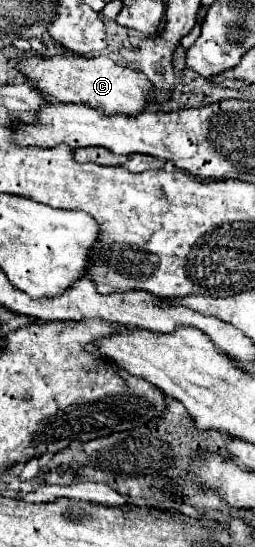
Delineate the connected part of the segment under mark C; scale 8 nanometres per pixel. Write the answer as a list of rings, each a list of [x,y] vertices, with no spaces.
[[[55,55],[55,57],[21,57],[17,63],[17,71],[25,75],[33,87],[45,97],[53,97],[63,103],[85,103],[89,107],[107,111],[107,115],[139,115],[149,103],[147,95],[151,95],[151,87],[147,87],[147,79],[137,71],[123,67],[121,63],[113,63],[105,55],[83,57],[83,55]]]

